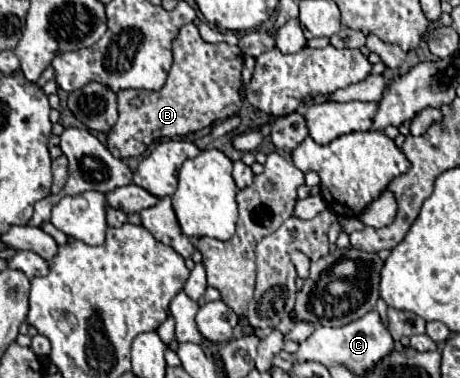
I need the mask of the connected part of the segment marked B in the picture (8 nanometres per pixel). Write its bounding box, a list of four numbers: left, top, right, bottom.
[106,24,242,158]

